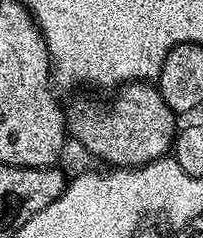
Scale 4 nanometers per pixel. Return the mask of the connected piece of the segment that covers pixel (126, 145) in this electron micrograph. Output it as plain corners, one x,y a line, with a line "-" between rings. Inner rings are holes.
149,81
128,82
113,91
110,102
82,98
65,111
68,134
94,158
113,167
142,166
171,153
176,115
164,102
157,85

